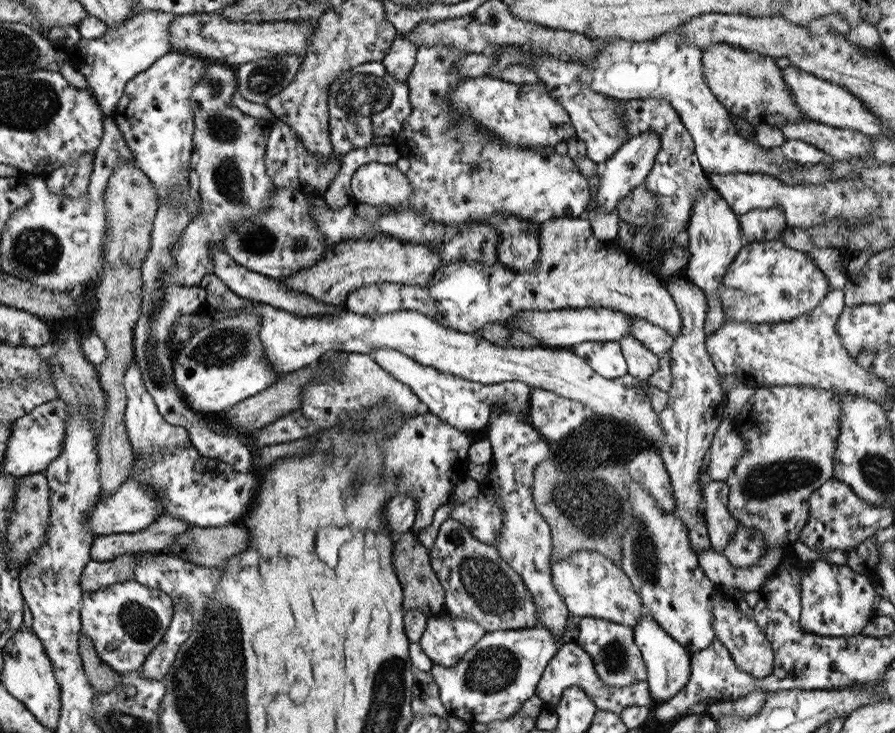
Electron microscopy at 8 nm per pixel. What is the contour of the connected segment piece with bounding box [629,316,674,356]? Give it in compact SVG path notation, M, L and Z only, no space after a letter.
M632 316L629 321L631 335L650 349L654 355L662 355L674 344L673 336L665 328L636 316Z

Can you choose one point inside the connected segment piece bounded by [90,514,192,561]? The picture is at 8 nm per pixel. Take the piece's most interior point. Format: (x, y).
(160, 534)

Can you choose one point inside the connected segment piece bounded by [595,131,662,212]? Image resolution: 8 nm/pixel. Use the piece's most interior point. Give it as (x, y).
(631, 164)

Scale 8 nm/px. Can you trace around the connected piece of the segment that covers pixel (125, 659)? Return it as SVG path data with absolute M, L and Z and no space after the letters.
M128 580L82 593L81 634L94 643L102 662L120 675L128 674L140 669L152 649L160 644L174 613L169 594Z

